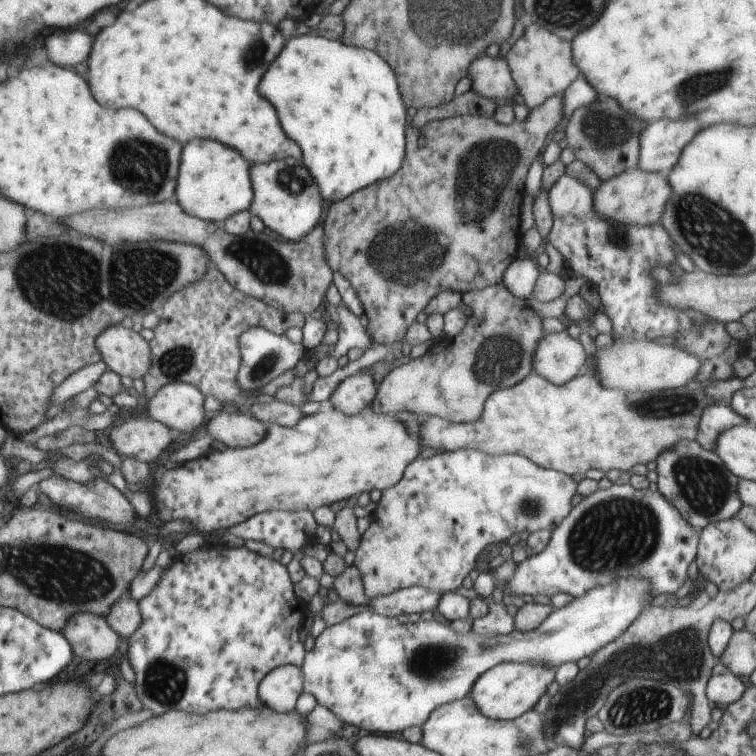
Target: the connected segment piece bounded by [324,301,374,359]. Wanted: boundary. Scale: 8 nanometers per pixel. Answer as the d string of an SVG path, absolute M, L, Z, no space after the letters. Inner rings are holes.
M328 301L324 305L325 319L332 320L338 326L338 341L329 356L339 359L341 356L347 356L350 348L359 348L365 351L372 347L374 344L372 336L368 334L366 327L360 324L359 318L354 316L346 305L340 304L338 307L334 307Z

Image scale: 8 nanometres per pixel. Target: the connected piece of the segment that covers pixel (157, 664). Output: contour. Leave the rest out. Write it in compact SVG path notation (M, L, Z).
M214 544L213 546L203 545L196 551L181 556L180 560L172 560L172 564L165 569L160 580L153 590L144 598L138 601L138 610L142 615L140 628L137 628L127 640L127 659L136 675L134 688L136 695L145 708L150 708L155 716L166 714L168 711L182 711L204 716L210 712L219 710L240 710L240 708L262 708L266 706L260 696L258 687L264 676L268 676L275 668L292 665L300 668L304 664L306 651L304 643L300 638L299 630L303 618L305 606L294 594L294 583L286 565L280 564L272 558L264 558L248 550L245 545L241 548L226 546L225 544Z

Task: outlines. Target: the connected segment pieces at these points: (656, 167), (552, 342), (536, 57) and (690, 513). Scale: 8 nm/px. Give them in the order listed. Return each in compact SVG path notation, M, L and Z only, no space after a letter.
M694 117L647 123L640 133L636 166L644 172L659 172L667 177L682 148L700 131L700 122Z
M568 331L548 333L540 338L534 356L532 356L532 373L546 378L548 382L561 385L572 380L576 375L584 371L587 355L579 339L568 335Z
M529 21L524 26L523 35L514 42L505 57L518 88L518 96L530 110L544 104L550 97L561 95L580 75L580 68L576 68L572 60L571 41Z
M680 440L672 450L664 450L658 458L656 458L656 472L658 474L658 492L664 496L666 500L671 501L672 506L688 521L695 529L701 530L707 524L717 523L723 520L731 519L737 516L737 512L742 508L742 500L738 497L738 476L734 476L732 472L728 472L728 468L724 468L724 462L720 460L718 454L714 451L707 451L696 441Z

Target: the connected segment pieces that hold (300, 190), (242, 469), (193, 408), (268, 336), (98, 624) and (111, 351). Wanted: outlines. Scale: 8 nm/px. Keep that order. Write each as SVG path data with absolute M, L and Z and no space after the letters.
M283 160L251 164L250 180L254 190L250 214L262 220L264 226L272 230L272 234L289 241L298 241L320 222L324 200L316 188L316 180L312 180L312 174L303 162L294 166L288 166Z
M328 401L321 403L319 411L312 415L304 416L300 419L298 424L294 424L290 427L279 426L276 427L273 424L269 424L266 428L266 436L260 440L258 446L252 446L252 448L226 448L226 454L222 450L218 452L212 452L210 454L210 468L208 468L208 454L194 460L194 462L186 462L182 466L176 468L176 472L172 470L164 470L164 462L160 460L160 465L156 472L156 490L154 490L154 498L152 502L156 502L153 512L156 512L162 520L174 520L174 518L188 518L190 522L194 522L194 526L202 532L214 532L214 530L222 530L222 528L230 528L238 522L244 522L248 520L250 516L258 514L258 512L264 512L264 510L309 510L315 511L317 508L323 506L329 506L334 502L340 502L341 500L346 501L351 496L356 494L362 494L362 492L370 492L371 490L384 490L398 484L400 478L402 478L405 468L420 454L422 451L423 444L420 444L420 436L418 434L410 434L406 430L406 424L402 424L394 414L378 414L374 412L372 408L368 407L362 410L362 412L356 413L355 415L346 416L343 412L338 412L332 404Z
M174 382L167 384L146 403L144 413L176 434L190 433L200 428L209 417L204 410L204 399L203 391L196 385Z
M261 326L246 328L246 332L240 334L239 341L242 358L238 371L238 384L242 388L243 395L248 394L249 390L264 388L269 381L280 374L294 369L305 351L302 343L293 343L285 334L278 335Z
M78 612L62 628L76 656L86 660L108 660L116 652L119 636L106 624L104 617Z
M112 324L112 328L96 339L96 344L107 369L118 376L143 378L154 366L151 345L140 334L130 330L130 326L124 330L124 326Z

